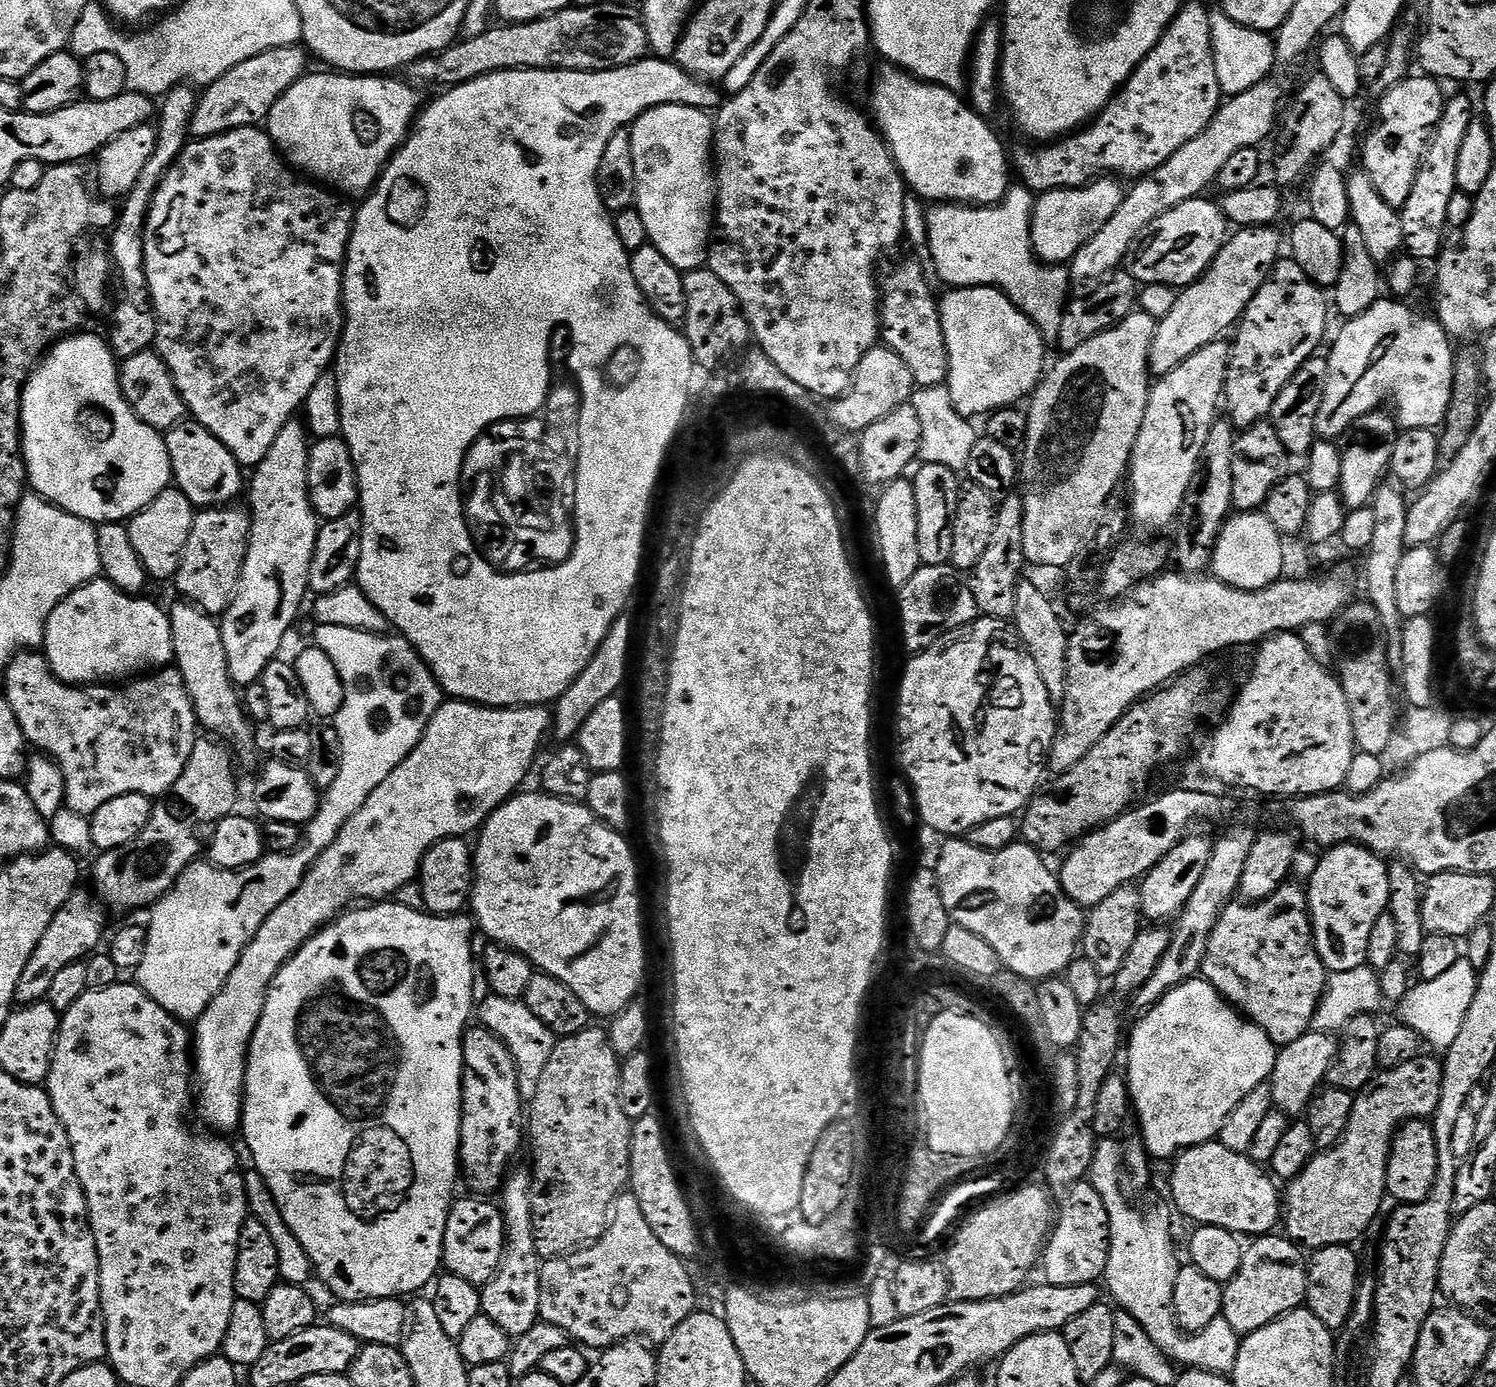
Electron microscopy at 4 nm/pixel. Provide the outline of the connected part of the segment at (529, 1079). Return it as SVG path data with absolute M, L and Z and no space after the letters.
M489 993L486 998L476 1006L476 1018L479 1025L488 1028L503 1040L510 1050L516 1064L518 1074L519 1094L521 1100L530 1104L537 1093L538 1079L554 1052L557 1037L548 1026L543 1025L524 1002L514 999L502 998L501 995Z

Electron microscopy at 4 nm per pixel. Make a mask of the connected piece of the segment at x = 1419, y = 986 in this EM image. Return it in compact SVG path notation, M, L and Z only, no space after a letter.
M1461 958L1457 964L1450 966L1450 970L1446 970L1446 974L1433 980L1413 983L1398 1005L1399 1019L1416 1031L1427 1047L1429 1044L1439 1050L1448 1049L1458 1030L1462 1030L1462 1018L1466 1018L1466 1010L1470 1010L1477 975L1472 963L1467 958Z

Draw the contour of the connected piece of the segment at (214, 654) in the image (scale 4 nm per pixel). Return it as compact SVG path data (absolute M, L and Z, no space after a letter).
M179 602L168 612L170 634L174 642L175 667L179 668L186 682L186 690L196 709L199 727L205 733L215 734L226 741L237 753L248 752L252 748L253 721L242 703L237 685L232 683L226 662L226 646L222 642L222 630L217 617L208 616L194 604Z

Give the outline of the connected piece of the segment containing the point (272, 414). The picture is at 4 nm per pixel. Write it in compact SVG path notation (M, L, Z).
M263 127L239 128L211 136L205 140L193 139L184 145L180 157L162 178L160 189L154 194L150 214L144 231L144 269L148 293L152 295L152 309L156 315L155 351L166 362L174 382L184 399L185 409L197 424L206 426L230 454L245 469L255 469L266 458L274 438L282 434L282 426L303 409L310 390L318 378L333 367L342 343L344 310L344 259L348 256L348 243L352 237L353 205L343 195L297 174L276 151L276 145Z

